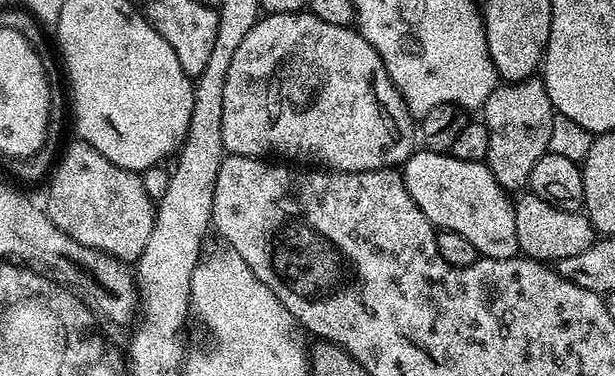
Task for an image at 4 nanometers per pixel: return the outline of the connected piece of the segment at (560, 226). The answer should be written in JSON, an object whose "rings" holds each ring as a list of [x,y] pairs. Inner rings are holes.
{"rings":[[[524,193],[519,200],[514,200],[513,206],[515,209],[515,246],[528,259],[558,261],[565,257],[577,257],[577,253],[585,253],[585,249],[589,249],[589,245],[597,238],[595,227],[582,210],[566,211],[530,193]]]}

